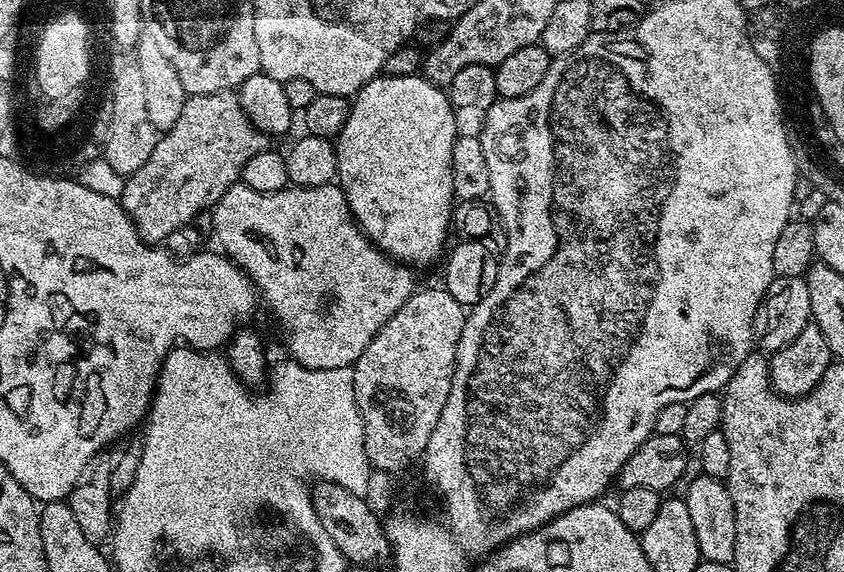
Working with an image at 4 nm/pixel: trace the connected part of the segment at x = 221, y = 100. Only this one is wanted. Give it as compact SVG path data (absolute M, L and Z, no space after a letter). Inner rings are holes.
M231 91L202 94L201 96L188 96L182 106L182 114L178 118L178 122L174 122L172 129L170 129L169 132L163 133L163 135L157 139L150 158L146 158L146 166L142 166L142 170L138 170L132 176L125 179L124 189L118 198L118 203L120 207L123 208L124 213L132 219L132 225L136 228L136 233L144 240L144 243L153 246L159 245L170 234L174 234L174 230L189 227L198 213L215 208L216 203L222 198L222 194L226 194L226 190L230 190L230 186L239 181L246 162L250 162L250 158L254 158L254 154L265 151L265 149L269 147L269 144L270 137L264 132L257 130L250 122L250 118L246 118L246 114L240 105L239 97L234 95Z

